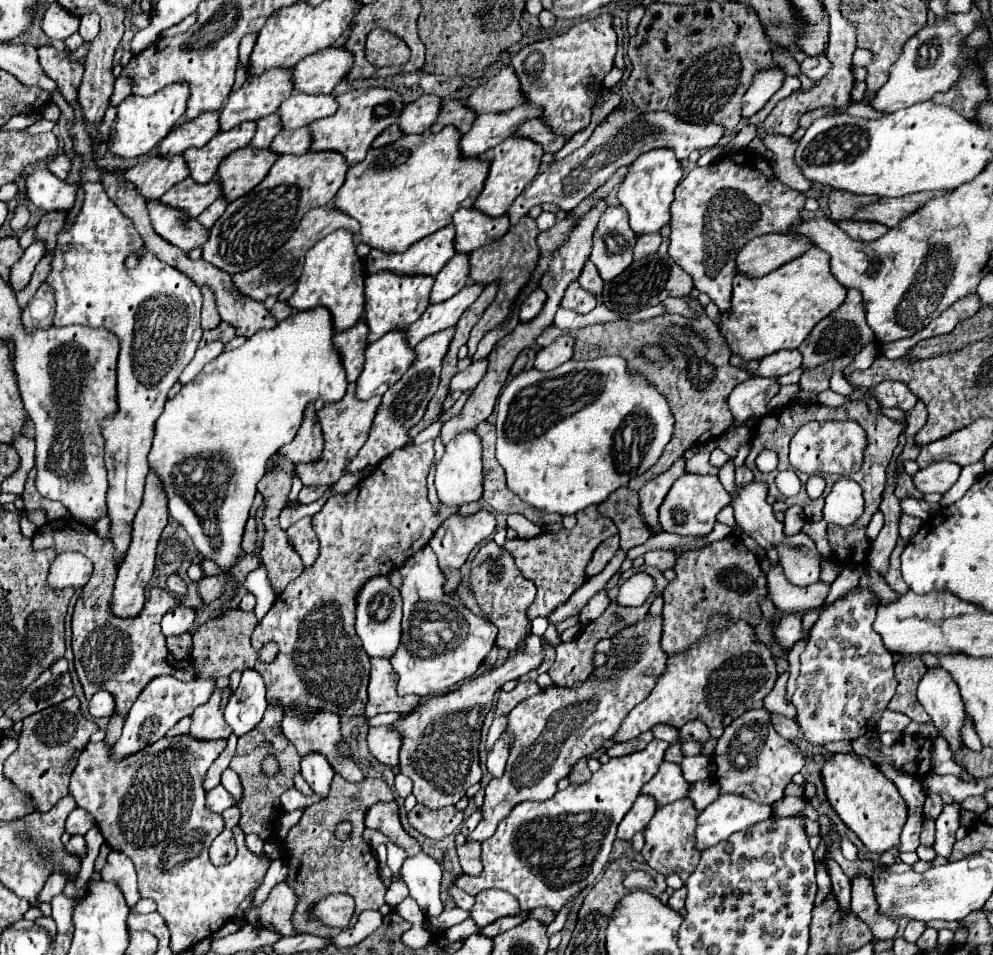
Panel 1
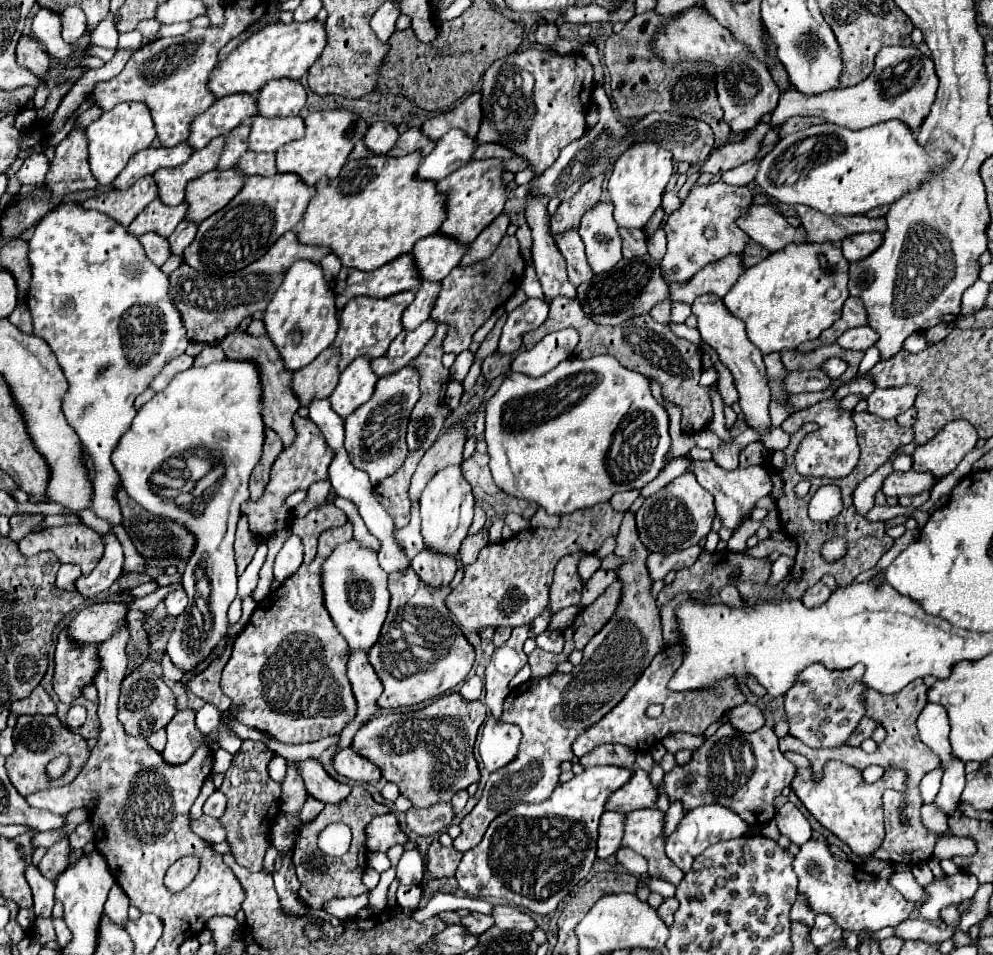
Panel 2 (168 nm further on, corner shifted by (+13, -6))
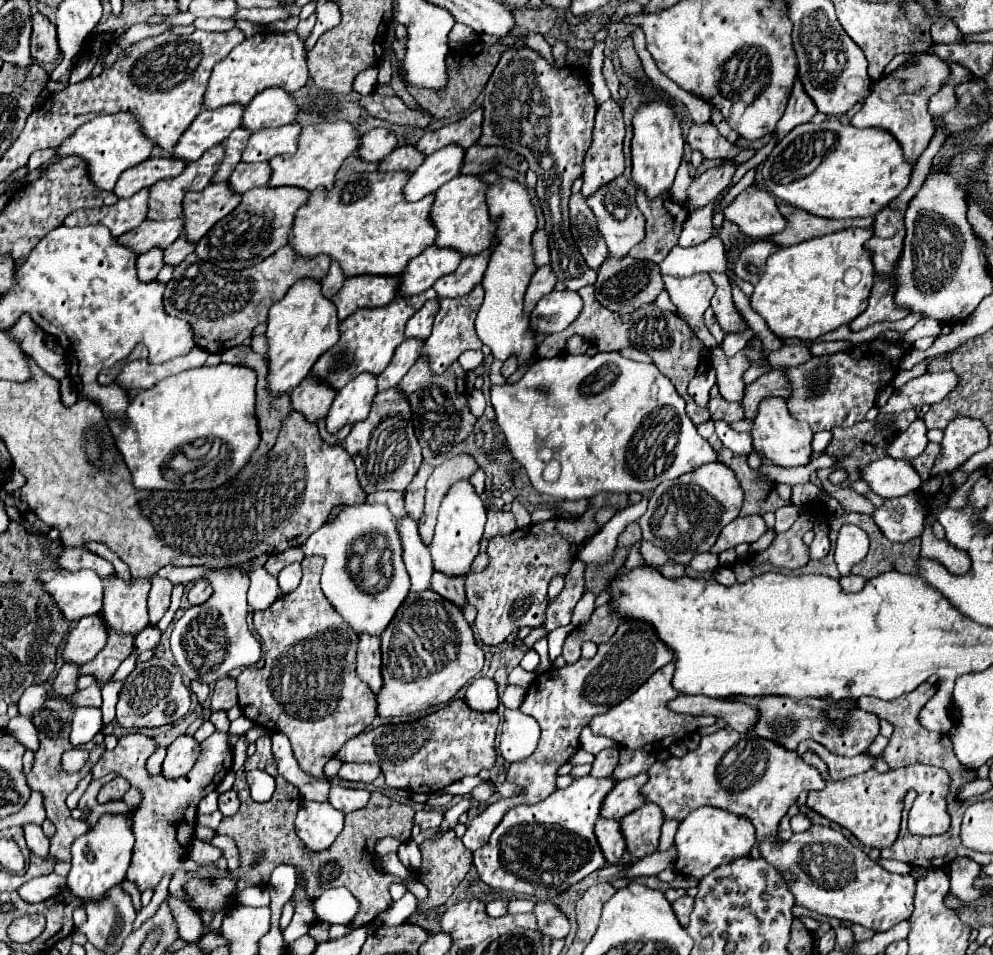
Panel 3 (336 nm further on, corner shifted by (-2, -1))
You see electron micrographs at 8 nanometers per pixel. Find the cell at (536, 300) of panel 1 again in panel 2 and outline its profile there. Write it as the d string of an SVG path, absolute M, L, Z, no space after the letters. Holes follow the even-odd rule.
M526 299L520 307L508 313L502 329L498 353L514 353L522 345L522 335L540 327L548 315L548 303L542 299Z

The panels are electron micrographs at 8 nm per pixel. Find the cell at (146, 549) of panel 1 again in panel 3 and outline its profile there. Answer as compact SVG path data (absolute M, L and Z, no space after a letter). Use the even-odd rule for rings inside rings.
M99 614L87 616L77 622L77 626L69 632L69 640L63 648L63 660L85 664L97 656L97 652L107 642L107 630L103 618Z

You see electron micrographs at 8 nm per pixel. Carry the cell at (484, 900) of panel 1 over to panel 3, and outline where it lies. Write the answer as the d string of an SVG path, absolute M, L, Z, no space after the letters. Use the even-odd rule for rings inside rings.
M537 902L533 914L537 916L539 928L551 938L565 938L569 934L569 918L553 902Z

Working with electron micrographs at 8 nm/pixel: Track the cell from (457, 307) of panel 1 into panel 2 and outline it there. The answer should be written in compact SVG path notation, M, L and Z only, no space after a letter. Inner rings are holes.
M426 319L420 327L412 329L412 331L402 331L388 347L388 351L382 357L372 359L372 369L376 375L384 377L388 373L398 371L400 367L408 365L412 359L416 359L416 355L420 355L420 351L426 347L428 339L432 339L432 335L436 333L438 323L432 323L432 319Z

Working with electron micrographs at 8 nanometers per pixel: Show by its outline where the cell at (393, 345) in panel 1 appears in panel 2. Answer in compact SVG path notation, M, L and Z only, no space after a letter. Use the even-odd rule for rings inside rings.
M368 357L354 359L354 363L342 371L340 383L330 395L332 409L340 417L348 417L354 409L364 405L374 395L378 379L380 377L372 371Z

